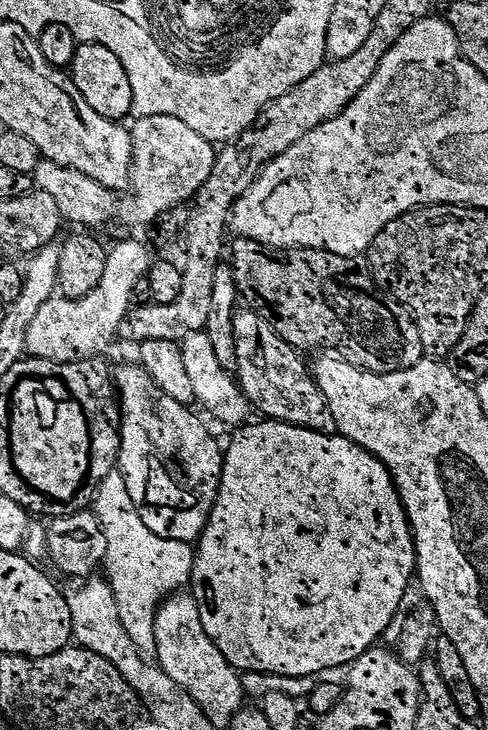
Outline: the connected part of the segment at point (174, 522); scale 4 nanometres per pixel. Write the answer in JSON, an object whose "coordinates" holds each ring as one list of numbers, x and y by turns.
{"coordinates":[[206,432,202,438,200,448,190,448,188,442,182,442,184,448,174,448,172,462,150,462,150,445,152,436,146,434,146,446,142,450,142,462,119,462,118,470,125,476,126,490,133,499,134,506,140,515,145,528,164,539,174,539,180,543,195,545,204,532,205,526,212,513,214,502,218,498,218,490,222,482,222,466,224,465,225,449,221,441]]}

